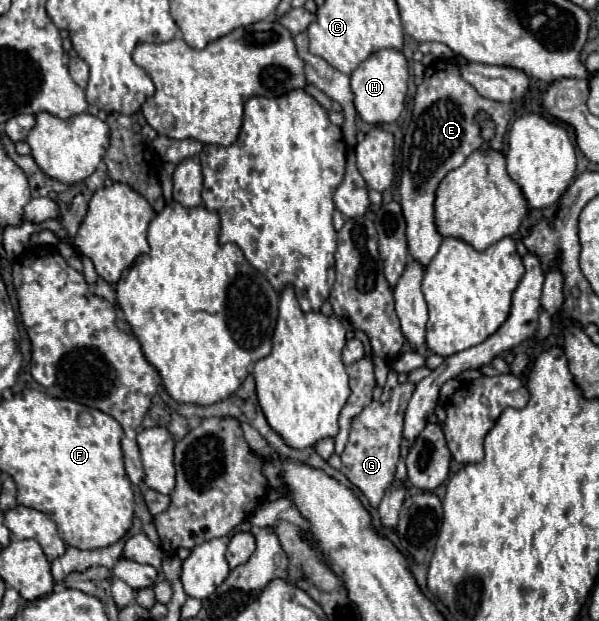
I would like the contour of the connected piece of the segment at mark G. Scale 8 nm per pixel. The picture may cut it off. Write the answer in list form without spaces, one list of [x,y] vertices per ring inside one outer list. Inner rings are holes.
[[[390,371],[388,381],[384,385],[384,393],[378,401],[372,401],[358,417],[352,421],[350,437],[342,453],[342,473],[350,479],[354,487],[358,487],[370,501],[372,507],[380,505],[380,499],[384,497],[388,485],[394,479],[396,463],[400,459],[400,441],[402,441],[402,423],[404,423],[404,411],[406,405],[414,393],[416,385],[406,381],[398,383],[398,373]]]

